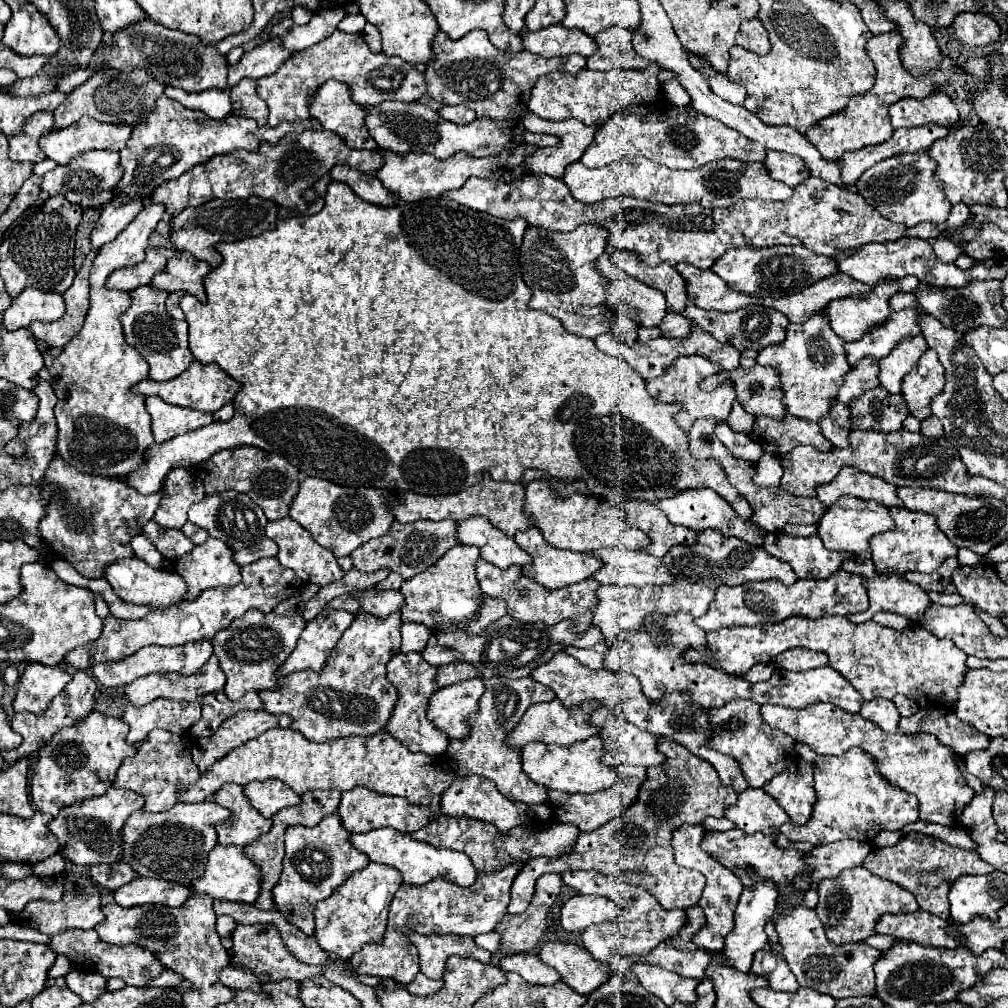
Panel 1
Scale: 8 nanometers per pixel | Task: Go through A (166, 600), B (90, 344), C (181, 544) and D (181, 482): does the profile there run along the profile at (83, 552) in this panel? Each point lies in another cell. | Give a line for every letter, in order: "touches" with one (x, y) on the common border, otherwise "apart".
A: touches (116, 561)
B: touches (85, 472)
C: touches (145, 524)
D: touches (158, 503)

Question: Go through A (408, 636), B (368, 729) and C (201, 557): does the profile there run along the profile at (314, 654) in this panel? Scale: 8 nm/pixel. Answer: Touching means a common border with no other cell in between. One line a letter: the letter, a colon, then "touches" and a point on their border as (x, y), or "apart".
A: apart
B: touches (325, 658)
C: apart

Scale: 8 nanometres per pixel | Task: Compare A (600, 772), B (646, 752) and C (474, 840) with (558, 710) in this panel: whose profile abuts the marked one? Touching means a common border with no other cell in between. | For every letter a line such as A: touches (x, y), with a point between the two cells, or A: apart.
A: touches (556, 743)
B: touches (593, 724)
C: apart

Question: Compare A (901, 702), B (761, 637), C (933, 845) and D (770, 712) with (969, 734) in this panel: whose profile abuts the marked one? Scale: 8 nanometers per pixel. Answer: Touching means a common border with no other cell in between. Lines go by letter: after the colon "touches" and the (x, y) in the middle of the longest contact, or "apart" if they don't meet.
A: touches (911, 714)
B: touches (937, 707)
C: apart
D: touches (931, 735)

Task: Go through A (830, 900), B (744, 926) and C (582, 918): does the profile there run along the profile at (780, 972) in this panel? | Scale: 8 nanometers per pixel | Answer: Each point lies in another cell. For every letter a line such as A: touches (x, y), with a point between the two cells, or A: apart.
A: apart
B: touches (753, 956)
C: apart

